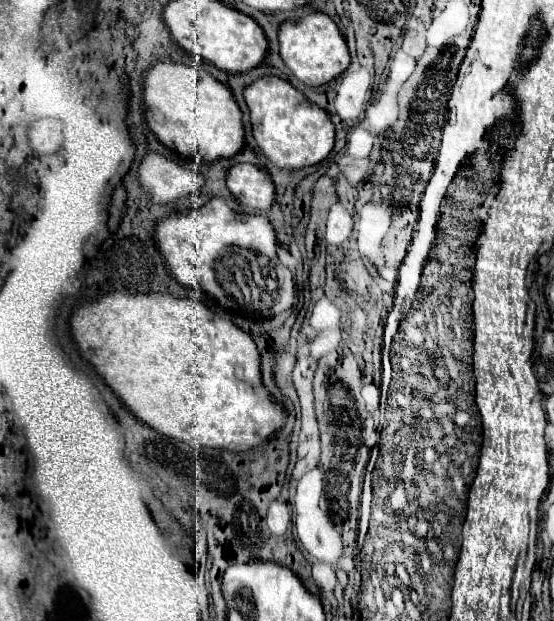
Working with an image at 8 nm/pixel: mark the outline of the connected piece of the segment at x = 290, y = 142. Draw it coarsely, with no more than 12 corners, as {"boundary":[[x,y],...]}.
{"boundary":[[293,86],[245,88],[253,136],[283,170],[319,164],[335,126]]}

